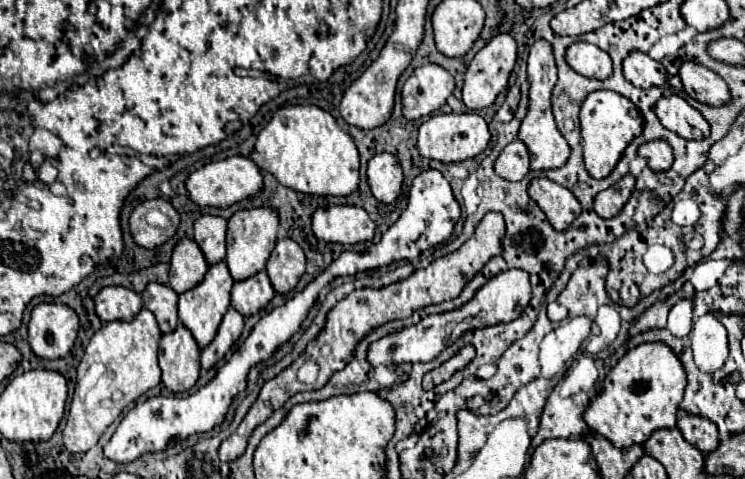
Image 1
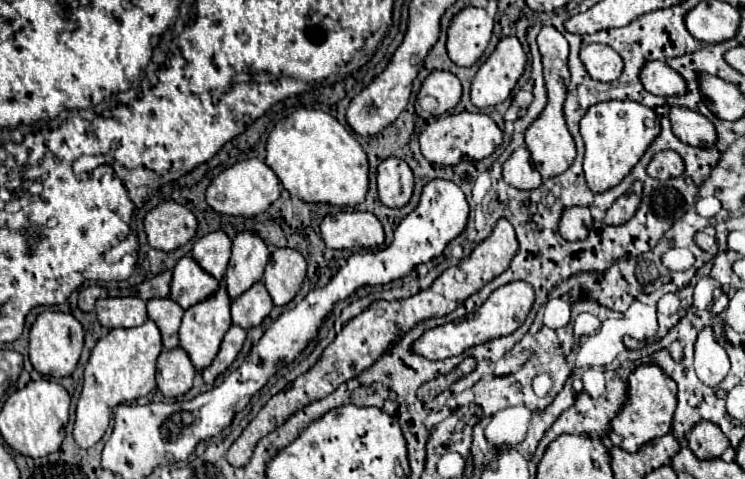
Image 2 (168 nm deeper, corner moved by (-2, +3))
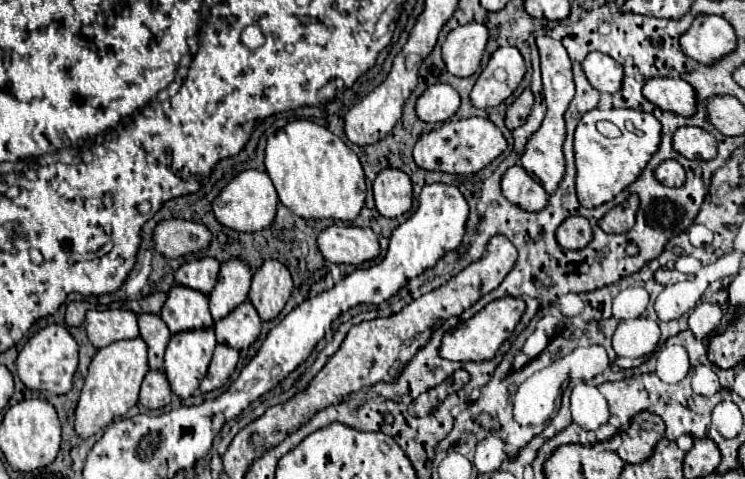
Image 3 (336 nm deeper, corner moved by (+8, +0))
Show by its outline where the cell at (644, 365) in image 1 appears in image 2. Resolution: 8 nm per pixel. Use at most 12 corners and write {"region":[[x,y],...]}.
{"region":[[656,364],[630,374],[612,420],[626,452],[670,432],[676,382]]}

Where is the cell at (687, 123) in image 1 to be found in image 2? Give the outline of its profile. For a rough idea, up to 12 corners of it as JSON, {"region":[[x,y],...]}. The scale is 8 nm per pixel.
{"region":[[688,108],[670,110],[674,134],[688,146],[710,148],[714,124]]}

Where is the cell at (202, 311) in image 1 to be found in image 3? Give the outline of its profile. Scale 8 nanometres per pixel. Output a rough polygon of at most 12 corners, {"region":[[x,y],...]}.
{"region":[[214,325],[172,335],[164,373],[186,399],[206,375]]}

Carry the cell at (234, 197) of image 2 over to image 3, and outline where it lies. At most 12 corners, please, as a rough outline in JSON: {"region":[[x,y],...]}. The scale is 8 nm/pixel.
{"region":[[246,169],[214,197],[236,231],[270,227],[278,195],[268,173]]}

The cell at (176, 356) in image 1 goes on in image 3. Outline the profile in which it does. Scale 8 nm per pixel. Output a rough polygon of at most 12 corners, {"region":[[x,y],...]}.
{"region":[[148,371],[140,403],[158,409],[170,401],[172,389],[164,371]]}

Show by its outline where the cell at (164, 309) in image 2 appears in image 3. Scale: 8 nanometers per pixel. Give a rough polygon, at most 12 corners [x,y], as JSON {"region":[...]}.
{"region":[[140,313],[140,337],[150,369],[162,369],[170,341],[160,315]]}

